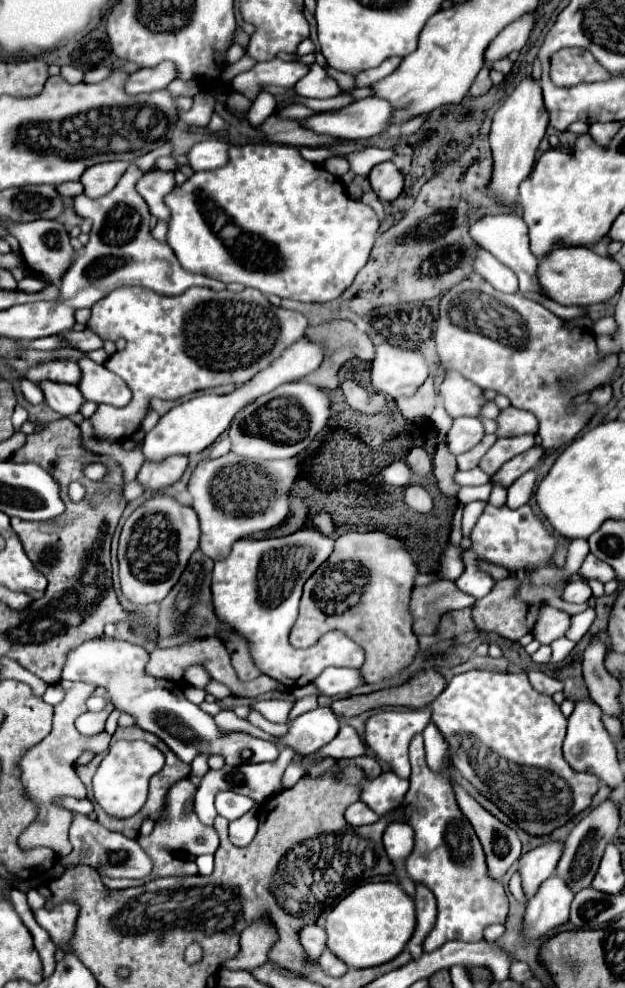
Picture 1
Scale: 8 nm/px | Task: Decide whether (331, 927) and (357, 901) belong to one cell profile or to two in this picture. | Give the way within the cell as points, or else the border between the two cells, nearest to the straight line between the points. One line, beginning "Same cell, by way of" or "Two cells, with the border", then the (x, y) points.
Same cell, by way of (342, 912)

